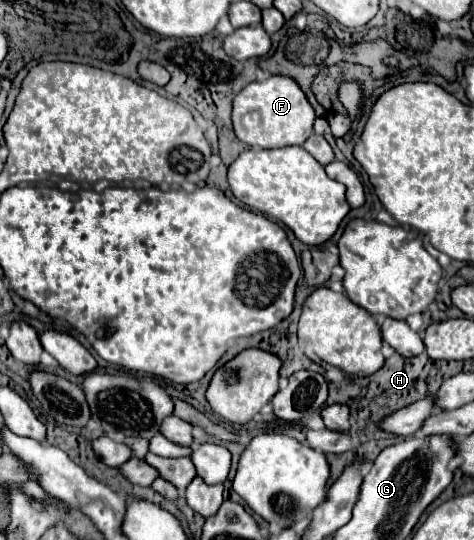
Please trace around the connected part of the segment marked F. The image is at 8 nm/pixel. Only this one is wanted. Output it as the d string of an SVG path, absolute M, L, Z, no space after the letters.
M270 76L262 82L250 82L236 94L232 104L232 124L238 140L258 148L284 148L304 144L312 134L314 110L300 86L288 76Z

